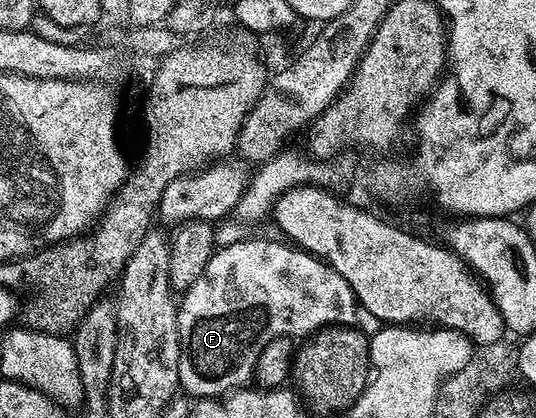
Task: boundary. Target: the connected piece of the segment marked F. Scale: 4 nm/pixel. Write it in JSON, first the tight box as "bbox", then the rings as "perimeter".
{"bbox":[178,238,358,398],"perimeter":[[[251,238],[217,247],[210,262],[206,262],[206,270],[202,270],[200,277],[183,293],[178,307],[180,388],[189,396],[213,398],[243,389],[247,385],[244,383],[255,377],[256,363],[262,350],[266,350],[266,346],[270,346],[270,342],[279,336],[308,338],[321,329],[352,326],[357,323],[358,313],[354,290],[350,290],[346,278],[342,278],[338,270],[311,252],[305,252],[303,248],[263,238]]]}

